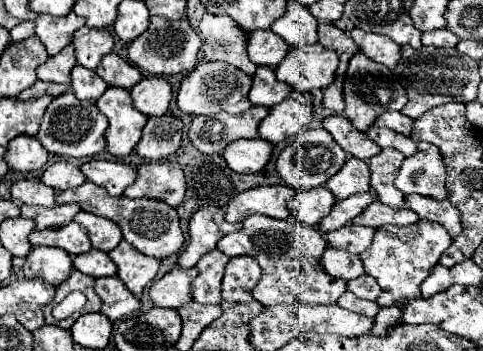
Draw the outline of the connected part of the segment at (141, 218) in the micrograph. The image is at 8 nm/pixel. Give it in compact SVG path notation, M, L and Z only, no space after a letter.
M86 181L84 185L80 185L76 189L60 191L56 195L56 203L72 203L72 201L76 201L84 211L98 213L102 217L110 217L114 223L120 225L124 239L144 255L164 259L164 257L176 253L184 245L184 235L182 235L182 229L180 229L178 213L176 213L174 207L166 205L164 201L128 199L124 195L112 197L112 195L108 195L108 191L104 187L98 187L98 185L90 183L90 181Z

